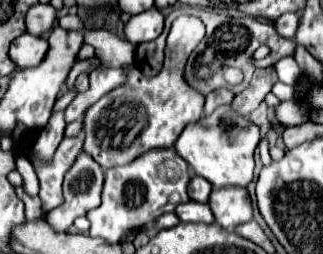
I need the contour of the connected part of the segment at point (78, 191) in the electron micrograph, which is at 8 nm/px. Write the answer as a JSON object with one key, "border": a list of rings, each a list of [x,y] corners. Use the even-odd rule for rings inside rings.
{"border":[[[87,152],[77,156],[71,170],[65,174],[65,202],[49,212],[49,224],[55,228],[55,232],[67,232],[75,218],[85,216],[89,210],[101,204],[103,174],[105,170]]]}

